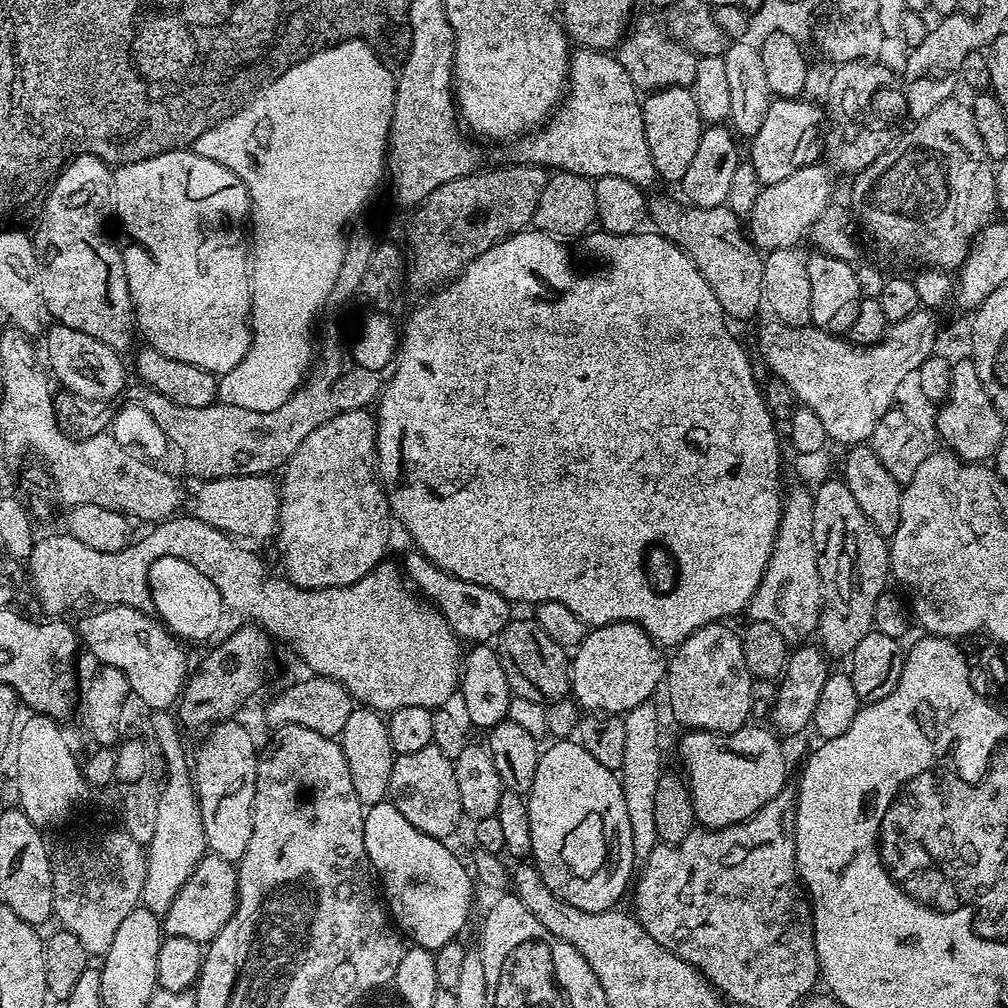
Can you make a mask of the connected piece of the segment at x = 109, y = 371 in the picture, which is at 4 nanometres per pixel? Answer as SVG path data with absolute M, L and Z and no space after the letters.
M55 322L49 325L48 337L44 340L44 348L48 351L46 364L55 383L61 384L61 389L67 390L82 401L91 402L112 400L125 391L126 381L124 382L124 364L120 361L123 360L121 353L106 346L106 342L98 342L98 338L90 338L90 334L82 334L82 330L74 330L70 326Z

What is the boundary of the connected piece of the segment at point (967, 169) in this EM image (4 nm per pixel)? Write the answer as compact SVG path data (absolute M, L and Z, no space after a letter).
M959 98L947 100L938 106L934 106L934 110L930 110L930 114L926 114L921 120L915 121L911 126L913 128L897 144L895 141L881 156L874 158L874 162L870 162L870 166L866 166L861 172L855 173L853 180L856 181L852 184L853 205L851 204L851 207L858 217L858 224L860 222L861 226L868 231L869 238L876 243L876 248L882 255L893 256L900 264L920 264L916 266L956 270L968 259L974 247L974 241L989 224L993 223L994 217L997 215L996 170L994 161L986 154L986 146L982 144L982 134L978 134L978 122L974 122L971 103L964 101L963 104Z

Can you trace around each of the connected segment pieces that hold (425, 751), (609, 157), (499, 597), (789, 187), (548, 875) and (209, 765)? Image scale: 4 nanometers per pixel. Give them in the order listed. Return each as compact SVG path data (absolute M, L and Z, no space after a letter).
M428 744L414 754L397 756L390 770L390 786L388 799L422 834L430 834L435 840L447 841L459 826L464 816L462 802L458 802L458 778L454 778L454 763L442 754L434 745Z
M580 46L571 53L568 61L568 86L562 103L543 126L511 141L505 148L508 149L505 150L503 159L510 164L539 164L541 168L573 172L589 178L626 178L641 190L648 190L658 180L644 133L641 93L615 55L595 48Z
M412 550L412 553L402 560L402 568L407 579L418 589L419 595L439 608L448 625L465 641L491 641L507 626L509 620L513 619L513 605L502 594L498 594L493 588L483 588L474 582L452 576L425 558L419 550Z
M809 162L794 174L790 174L790 178L782 178L782 182L761 187L760 194L746 217L747 231L758 249L769 253L783 248L797 247L801 243L799 240L808 230L810 232L814 223L833 203L833 173L823 163L820 164Z
M557 739L541 751L534 786L526 799L530 814L531 859L548 889L558 898L570 902L570 906L578 906L578 910L606 912L615 909L624 891L627 888L629 891L634 876L632 864L636 860L621 777L602 766L602 762L593 758L575 739Z
M231 718L212 724L212 733L196 752L196 764L194 760L194 787L200 801L200 821L207 851L233 862L239 862L246 854L246 846L250 846L258 763L256 740L238 721Z

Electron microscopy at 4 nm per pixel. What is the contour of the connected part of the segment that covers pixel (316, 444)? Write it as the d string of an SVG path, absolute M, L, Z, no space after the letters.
M367 407L354 410L346 410L345 413L338 413L336 417L323 422L296 450L288 462L282 468L284 481L279 481L280 490L280 523L278 525L278 541L280 548L284 551L284 568L287 579L295 584L297 588L341 588L350 586L358 582L366 574L370 574L372 568L378 567L385 559L384 551L388 548L388 531L394 525L393 517L389 513L388 496L384 491L383 485L377 479L377 472L374 467L376 458L376 421Z

